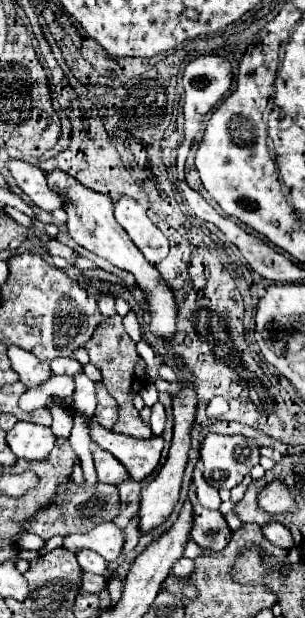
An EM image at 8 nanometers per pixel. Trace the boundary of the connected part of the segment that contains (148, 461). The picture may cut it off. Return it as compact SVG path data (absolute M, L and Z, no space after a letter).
M95 418L87 420L87 426L89 426L91 440L97 446L101 446L103 450L111 452L127 468L127 472L133 480L143 480L157 468L161 450L163 450L161 436L137 440L131 436L123 436L123 434L105 430Z

